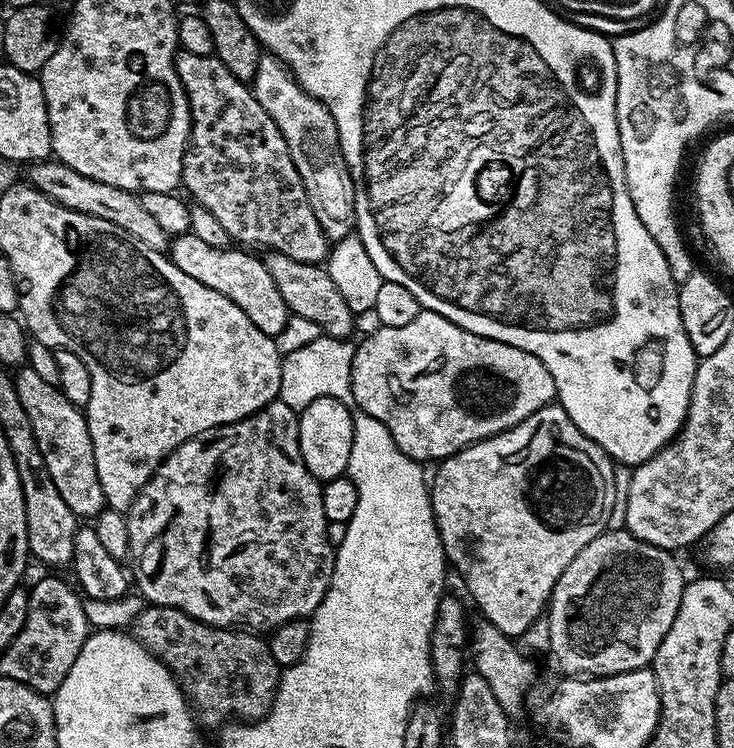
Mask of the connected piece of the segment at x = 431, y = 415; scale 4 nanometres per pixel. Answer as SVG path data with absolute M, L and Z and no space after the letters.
M422 310L414 318L414 322L406 322L406 326L390 326L389 328L380 326L377 329L377 332L370 333L364 341L356 344L356 353L352 359L352 398L355 407L370 414L370 418L378 418L378 422L382 422L382 426L386 426L386 430L390 430L390 438L394 438L398 450L402 450L402 454L406 454L411 460L421 462L445 460L447 456L461 452L463 448L469 448L480 440L518 426L518 422L530 418L530 414L542 410L547 404L556 400L554 378L550 378L550 370L546 370L546 366L542 366L542 362L538 358L534 358L534 354L530 354L526 350L518 350L518 346L510 346L506 342L470 334L470 330L450 322L437 312Z

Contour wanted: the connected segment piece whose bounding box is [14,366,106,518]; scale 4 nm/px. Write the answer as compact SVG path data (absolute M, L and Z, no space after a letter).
M24 366L15 373L16 389L18 390L18 399L22 401L22 406L26 410L26 414L30 417L30 426L34 429L34 442L38 442L38 450L42 450L42 459L46 461L46 470L50 470L50 478L54 478L54 486L58 486L58 494L62 494L62 499L66 501L66 506L70 506L70 510L74 510L74 514L78 518L95 518L101 511L106 508L104 503L104 495L102 494L102 482L98 482L98 466L94 466L94 446L90 442L90 430L88 429L88 417L81 409L76 408L70 402L70 398L66 398L66 394L60 392L59 387L45 380L37 374L34 369Z

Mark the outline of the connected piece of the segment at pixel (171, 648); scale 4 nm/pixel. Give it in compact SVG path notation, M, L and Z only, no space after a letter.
M161 604L144 607L130 632L171 670L205 729L216 730L229 722L263 720L272 709L282 669L274 662L263 635L235 627L212 628L182 610Z

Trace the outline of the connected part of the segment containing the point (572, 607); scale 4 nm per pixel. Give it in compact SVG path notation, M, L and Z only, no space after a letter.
M605 530L600 533L598 538L594 538L594 542L590 542L576 555L574 562L570 562L570 566L566 566L566 570L562 570L562 578L558 578L552 591L552 599L546 605L546 615L550 624L550 646L552 647L550 656L551 659L554 658L560 663L560 668L564 671L561 673L572 678L591 678L594 676L613 676L651 665L658 646L662 646L662 638L666 638L666 630L670 630L670 626L674 626L674 618L678 614L678 606L682 602L686 583L686 577L680 573L679 562L672 556L675 555L669 549L650 546L631 536L627 530Z

